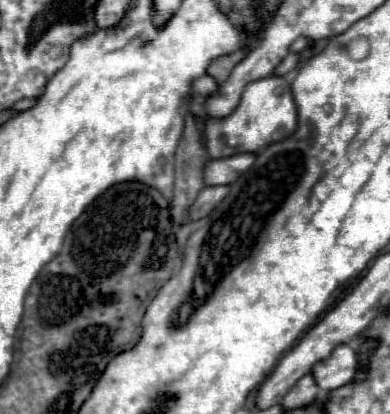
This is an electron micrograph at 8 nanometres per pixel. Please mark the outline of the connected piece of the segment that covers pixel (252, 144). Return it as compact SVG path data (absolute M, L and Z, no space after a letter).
M269 75L245 87L239 107L221 121L209 119L205 125L207 153L211 159L223 159L237 153L255 153L257 149L291 137L297 127L297 109L293 103L291 87L283 77Z

